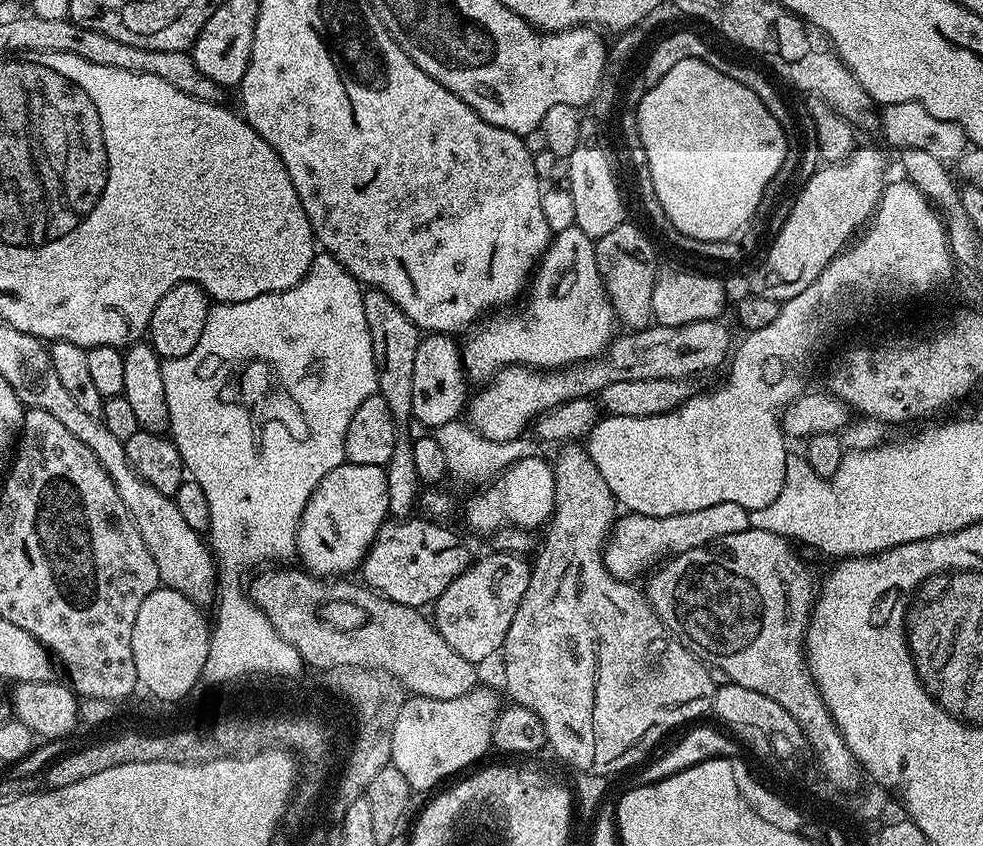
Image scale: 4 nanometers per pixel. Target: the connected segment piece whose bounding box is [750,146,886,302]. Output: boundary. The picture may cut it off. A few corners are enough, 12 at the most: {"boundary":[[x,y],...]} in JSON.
{"boundary":[[857,146],[794,196],[751,295],[802,294],[869,223],[884,156]]}

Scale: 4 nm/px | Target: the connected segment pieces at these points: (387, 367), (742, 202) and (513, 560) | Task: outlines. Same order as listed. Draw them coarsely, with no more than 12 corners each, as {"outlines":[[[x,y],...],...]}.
{"outlines":[[[382,290],[362,306],[378,382],[397,425],[409,423],[422,339]],[[678,62],[635,105],[690,238],[757,215],[790,152],[754,90]],[[521,553],[473,559],[435,600],[438,634],[479,665],[530,586]]]}

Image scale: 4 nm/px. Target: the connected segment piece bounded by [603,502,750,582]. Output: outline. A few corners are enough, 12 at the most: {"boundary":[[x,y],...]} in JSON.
{"boundary":[[718,502],[673,516],[628,512],[603,550],[616,580],[635,581],[686,550],[750,527]]}

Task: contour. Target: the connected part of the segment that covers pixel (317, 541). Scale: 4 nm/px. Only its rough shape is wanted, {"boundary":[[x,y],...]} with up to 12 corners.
{"boundary":[[340,464],[296,531],[313,576],[347,577],[388,515],[385,469]]}

